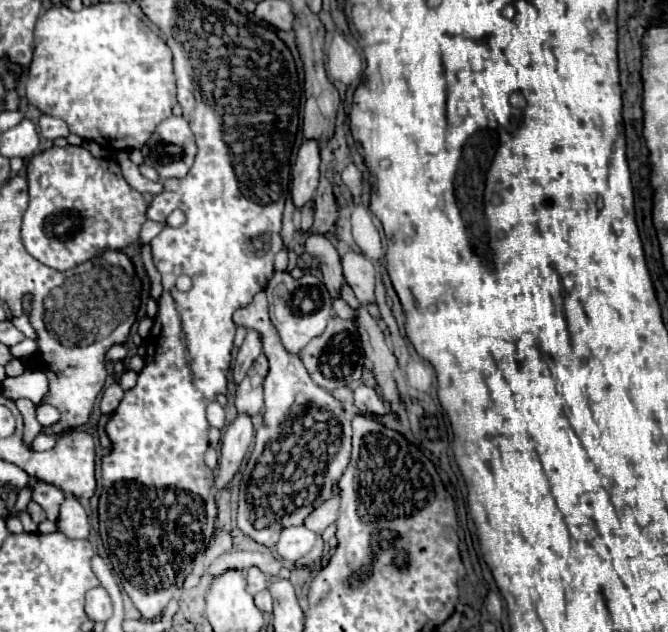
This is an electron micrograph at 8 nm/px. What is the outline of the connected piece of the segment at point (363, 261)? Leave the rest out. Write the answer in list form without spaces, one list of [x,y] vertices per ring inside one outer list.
[[[348,251],[342,257],[342,269],[344,269],[344,277],[346,283],[352,287],[356,299],[362,305],[374,303],[374,265],[356,251]]]

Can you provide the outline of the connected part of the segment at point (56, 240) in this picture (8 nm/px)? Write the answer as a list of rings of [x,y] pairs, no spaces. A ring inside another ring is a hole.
[[[74,145],[50,147],[30,159],[30,203],[22,223],[22,241],[34,259],[66,271],[98,257],[102,251],[122,249],[138,241],[140,227],[146,221],[146,201],[120,173],[112,171],[120,171],[114,161],[98,159],[84,147]],[[134,217],[140,223],[136,227]]]

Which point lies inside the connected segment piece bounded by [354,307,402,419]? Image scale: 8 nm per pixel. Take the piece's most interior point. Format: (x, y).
(383, 361)

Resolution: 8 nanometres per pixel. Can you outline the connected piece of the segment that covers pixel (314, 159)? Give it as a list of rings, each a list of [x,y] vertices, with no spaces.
[[[306,139],[298,149],[298,157],[292,169],[292,199],[298,209],[312,199],[318,187],[318,177],[320,177],[318,167],[320,167],[318,141]]]

